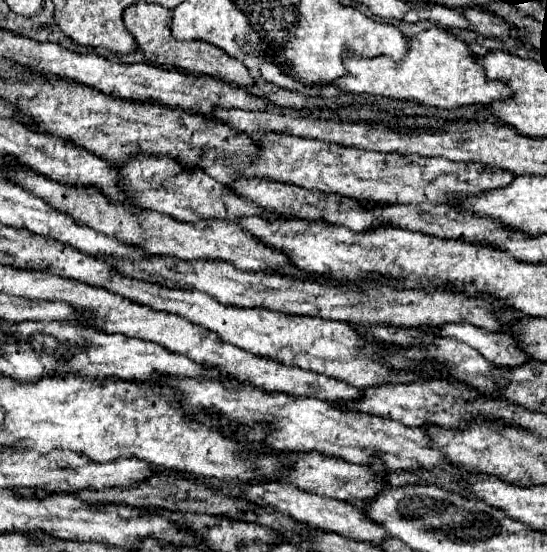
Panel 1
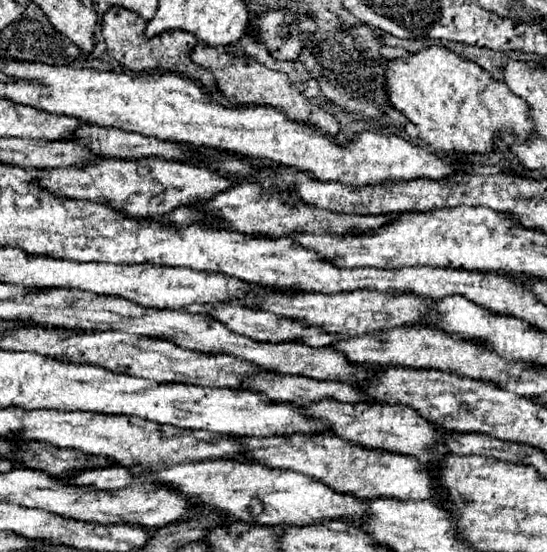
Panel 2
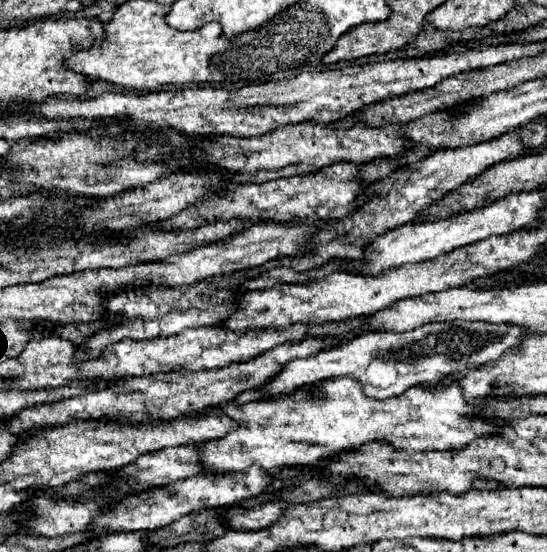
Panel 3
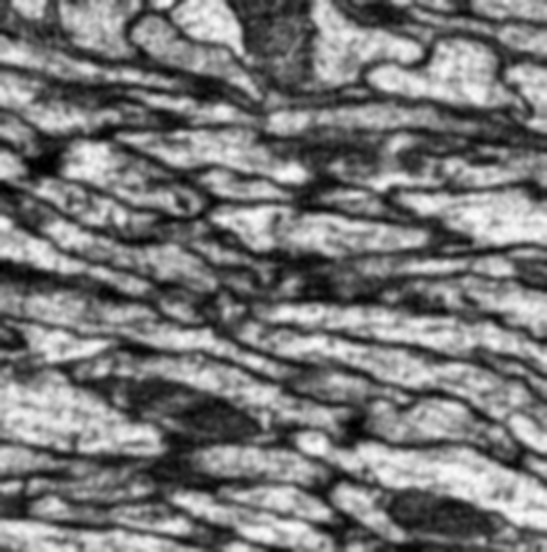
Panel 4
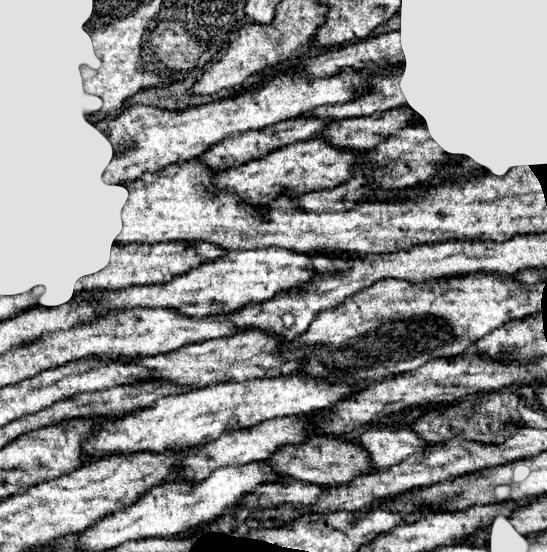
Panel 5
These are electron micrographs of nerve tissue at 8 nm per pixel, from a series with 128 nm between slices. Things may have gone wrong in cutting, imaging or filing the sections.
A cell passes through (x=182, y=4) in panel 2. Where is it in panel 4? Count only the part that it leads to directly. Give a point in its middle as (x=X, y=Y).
(x=206, y=17)

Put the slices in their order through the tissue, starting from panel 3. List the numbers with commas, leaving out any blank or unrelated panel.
3, 1, 4, 5, 2

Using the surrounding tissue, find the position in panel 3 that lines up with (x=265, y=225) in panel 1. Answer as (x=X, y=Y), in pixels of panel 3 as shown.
(x=285, y=206)

